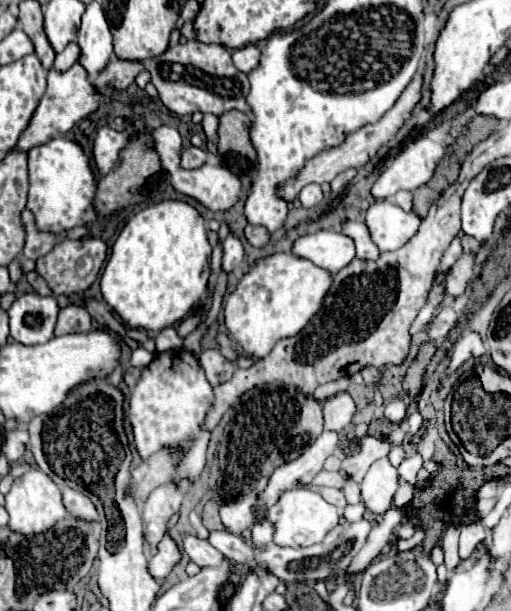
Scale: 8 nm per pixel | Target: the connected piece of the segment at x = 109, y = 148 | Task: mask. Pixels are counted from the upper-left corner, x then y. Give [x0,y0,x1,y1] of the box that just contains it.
[94,131,128,175]

